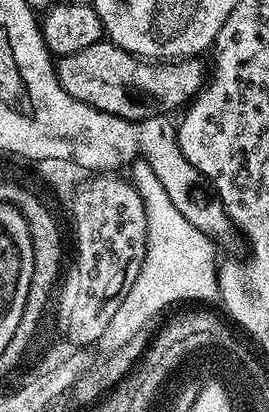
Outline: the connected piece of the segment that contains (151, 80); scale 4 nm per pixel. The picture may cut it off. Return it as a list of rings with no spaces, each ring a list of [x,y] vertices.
[[[102,40],[81,52],[62,55],[56,61],[57,79],[63,84],[63,88],[73,99],[87,103],[97,110],[119,116],[129,122],[138,122],[139,119],[154,118],[159,114],[172,113],[173,109],[180,109],[196,97],[207,80],[207,68],[201,62],[201,58],[190,56],[178,60],[142,60],[136,55],[126,52],[113,42]]]

